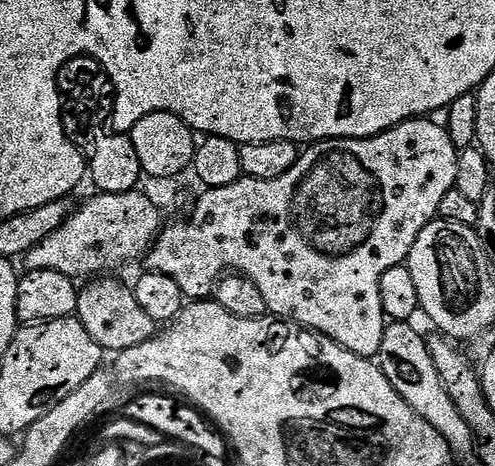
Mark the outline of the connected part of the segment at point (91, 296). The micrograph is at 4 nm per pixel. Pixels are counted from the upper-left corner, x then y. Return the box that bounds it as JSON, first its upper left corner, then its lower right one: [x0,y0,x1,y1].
[76,277,158,353]

